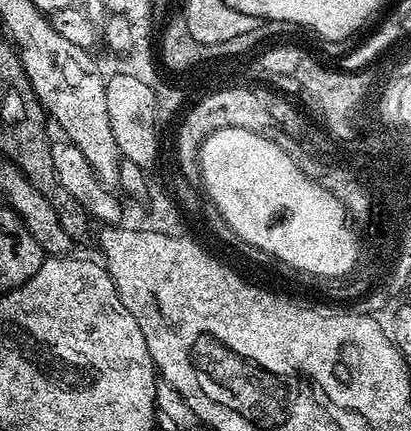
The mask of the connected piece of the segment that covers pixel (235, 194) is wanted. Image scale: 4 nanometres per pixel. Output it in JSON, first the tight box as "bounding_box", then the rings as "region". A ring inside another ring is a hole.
{"bounding_box":[201,127,354,281],"region":[[[224,127],[218,131],[212,131],[209,136],[203,141],[201,146],[201,182],[203,184],[204,194],[211,200],[212,206],[217,206],[217,215],[225,219],[230,229],[237,235],[238,240],[243,244],[250,243],[253,249],[258,249],[261,245],[267,245],[269,251],[277,251],[283,253],[284,259],[290,259],[296,268],[307,267],[308,275],[313,271],[325,272],[325,281],[335,280],[335,275],[342,272],[348,276],[353,271],[350,264],[353,262],[354,255],[354,239],[349,239],[349,230],[345,228],[345,219],[341,219],[341,207],[337,203],[333,203],[333,198],[330,195],[325,195],[326,190],[317,191],[317,183],[313,181],[311,176],[307,176],[299,169],[299,165],[295,163],[275,143],[267,137],[261,135],[259,132],[248,131],[247,129],[235,129],[234,127]]]}

